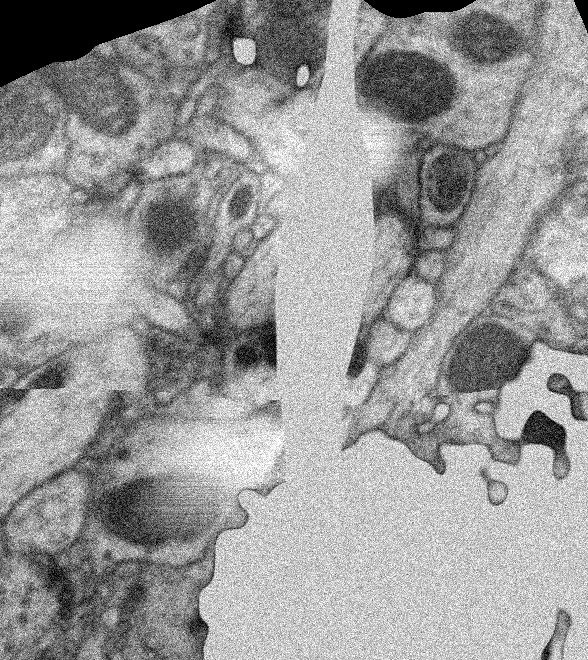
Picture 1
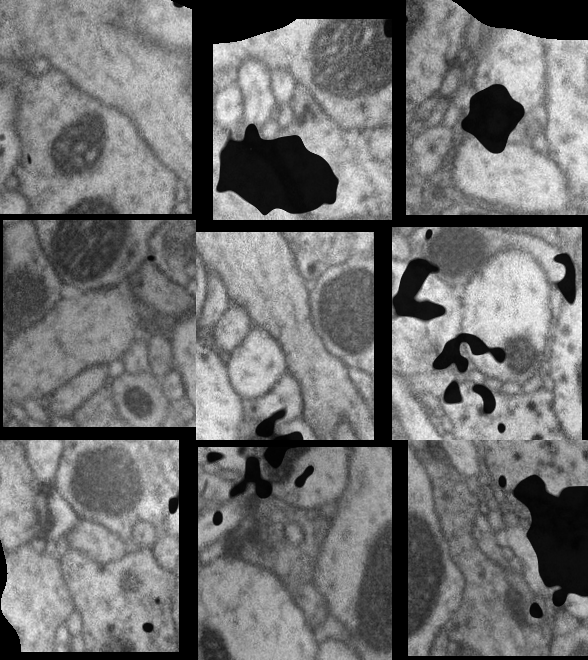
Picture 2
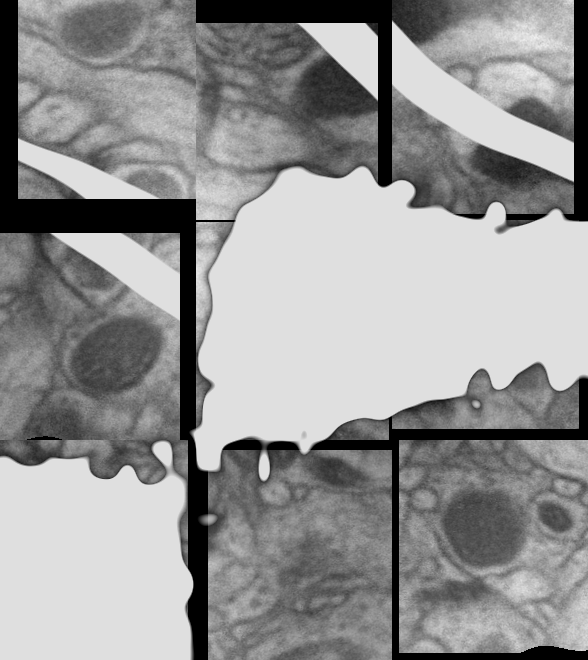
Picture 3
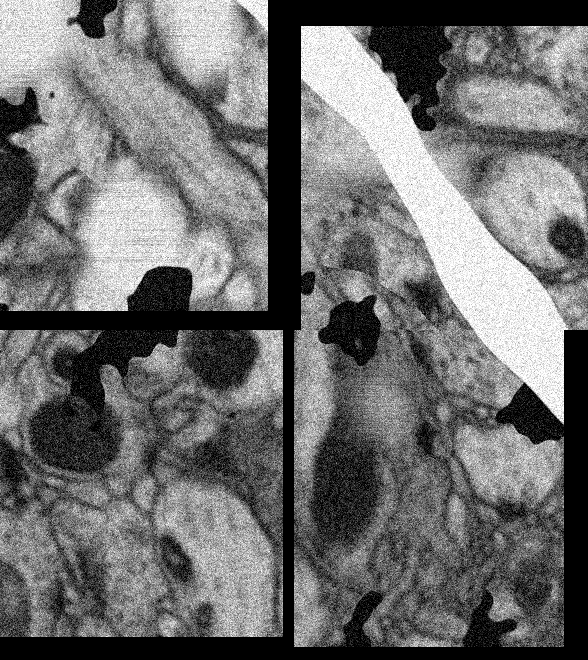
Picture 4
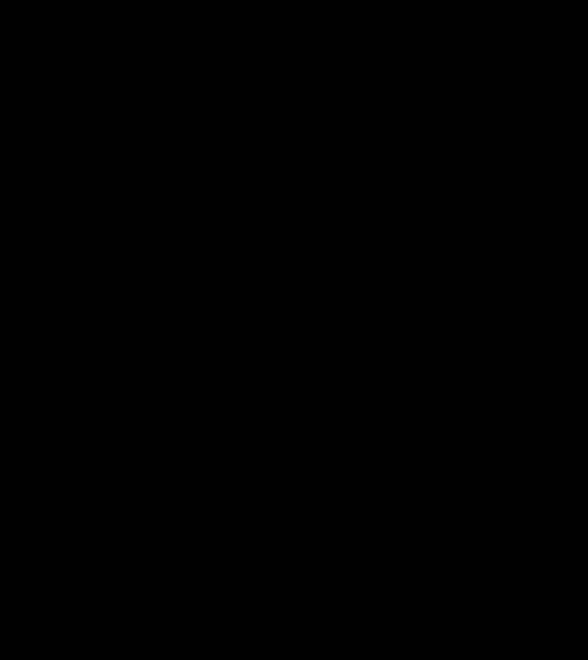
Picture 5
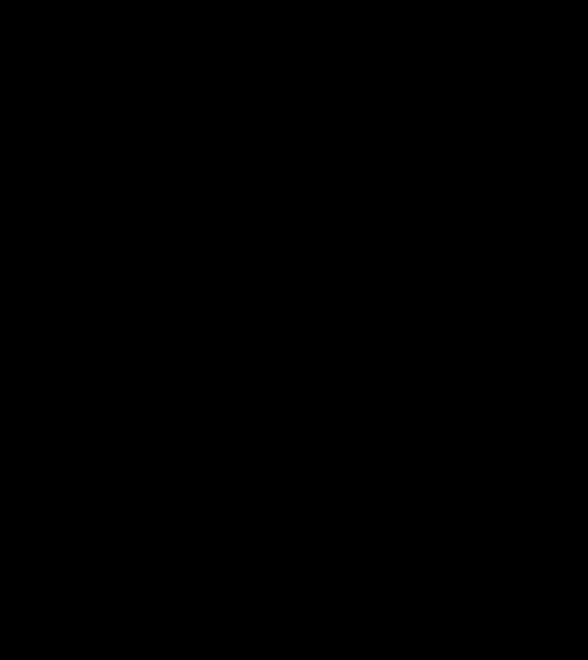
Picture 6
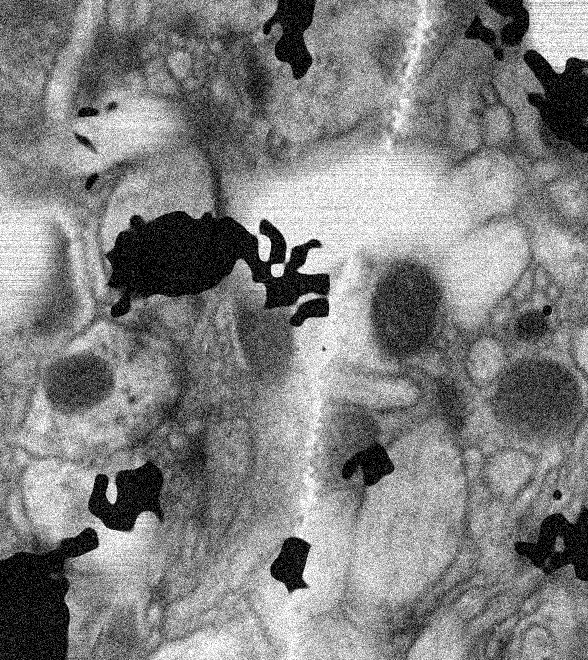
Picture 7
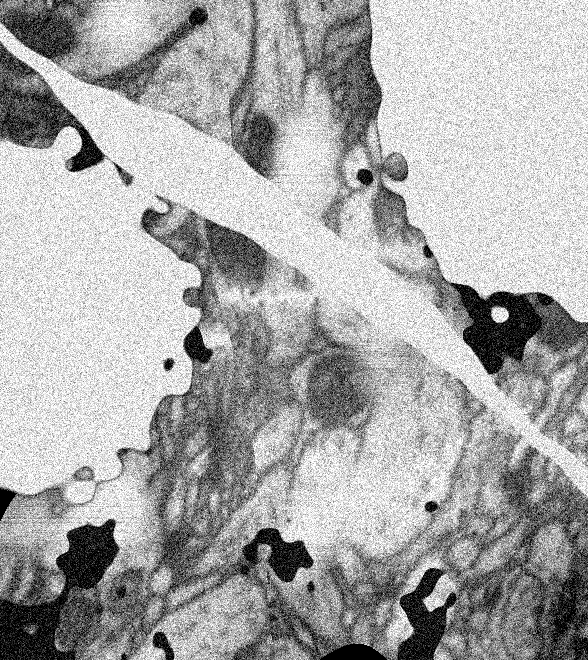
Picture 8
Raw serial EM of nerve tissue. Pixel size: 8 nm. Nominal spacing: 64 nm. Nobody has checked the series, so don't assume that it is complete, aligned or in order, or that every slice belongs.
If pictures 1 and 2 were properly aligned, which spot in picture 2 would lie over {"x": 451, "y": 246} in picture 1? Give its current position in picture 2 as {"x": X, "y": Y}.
{"x": 227, "y": 300}

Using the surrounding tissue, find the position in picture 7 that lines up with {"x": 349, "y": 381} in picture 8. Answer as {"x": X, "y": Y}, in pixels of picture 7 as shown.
{"x": 347, "y": 441}

